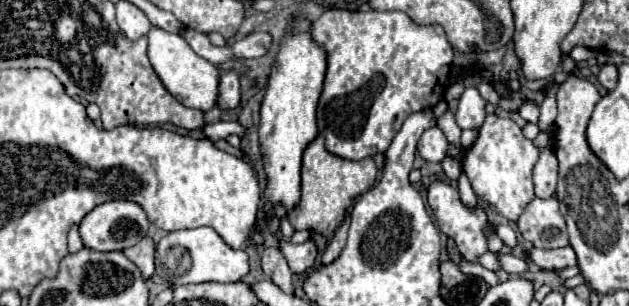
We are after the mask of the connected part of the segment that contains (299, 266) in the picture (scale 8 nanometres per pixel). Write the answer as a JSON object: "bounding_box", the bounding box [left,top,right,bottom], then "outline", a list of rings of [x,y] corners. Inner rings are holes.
{"bounding_box":[280,240,316,276],"outline":[[[282,240],[280,248],[288,260],[290,270],[298,276],[308,272],[316,262],[316,246],[312,240],[310,240],[310,244],[292,244],[292,242]]]}

